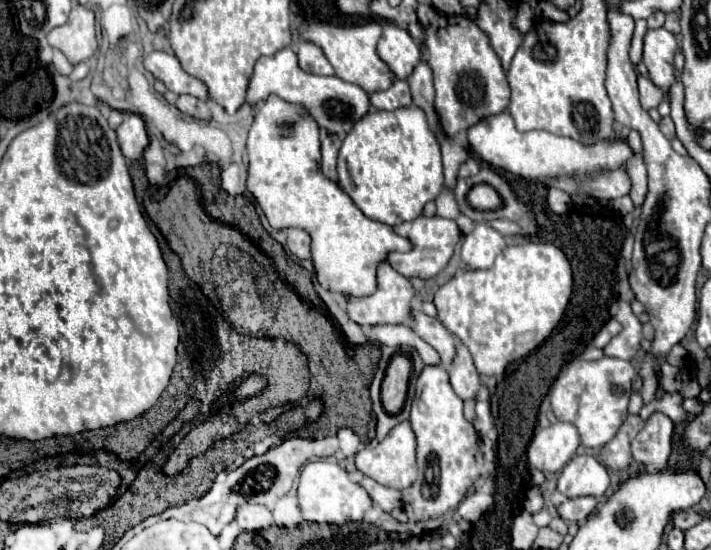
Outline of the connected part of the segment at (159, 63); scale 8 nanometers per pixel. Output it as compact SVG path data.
M152 51L152 53L148 53L146 59L144 59L144 67L146 67L154 77L162 79L164 85L166 85L170 91L178 93L178 95L180 95L180 93L188 93L188 95L194 95L194 97L204 99L204 101L210 99L210 97L208 97L208 87L206 87L200 79L188 75L188 73L182 69L180 61L178 61L174 55L166 53L166 51Z

